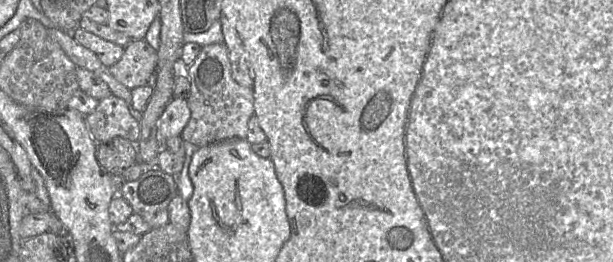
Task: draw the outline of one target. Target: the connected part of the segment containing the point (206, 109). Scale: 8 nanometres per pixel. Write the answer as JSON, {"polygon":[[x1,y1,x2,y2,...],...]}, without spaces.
{"polygon":[[226,44,203,46,185,72,190,81,190,119,182,131,183,140,203,147,233,138,246,139,248,121,254,114,253,90,234,80]]}

